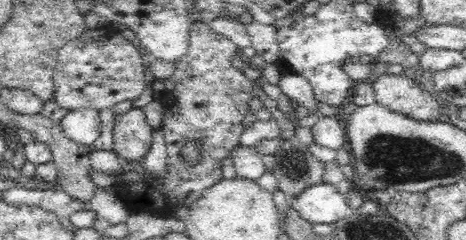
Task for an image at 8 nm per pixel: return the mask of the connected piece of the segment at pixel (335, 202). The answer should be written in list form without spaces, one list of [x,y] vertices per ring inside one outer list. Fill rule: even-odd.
[[[319,183],[299,194],[295,210],[307,222],[331,224],[354,213],[347,205],[345,196],[333,184]]]

